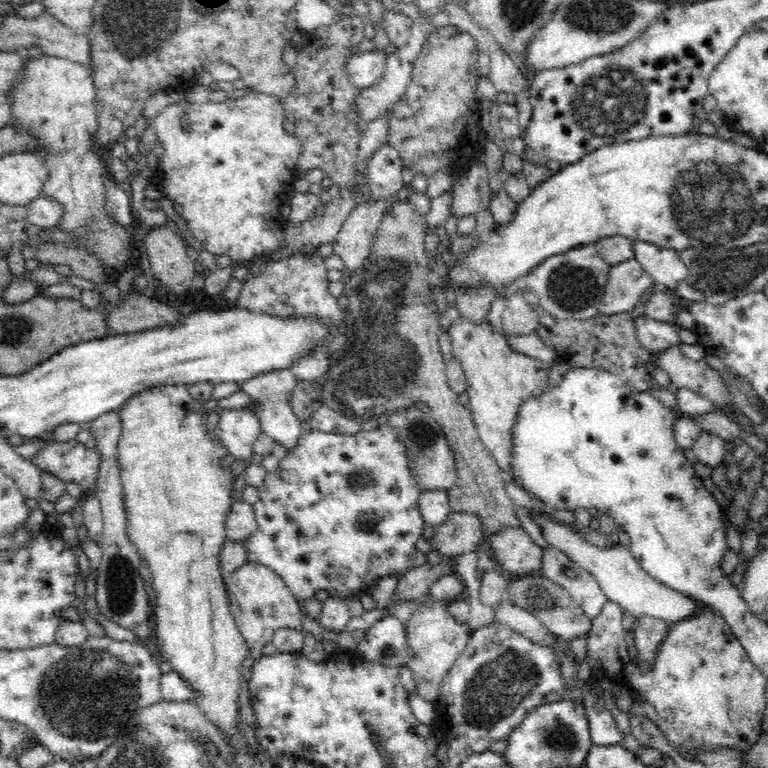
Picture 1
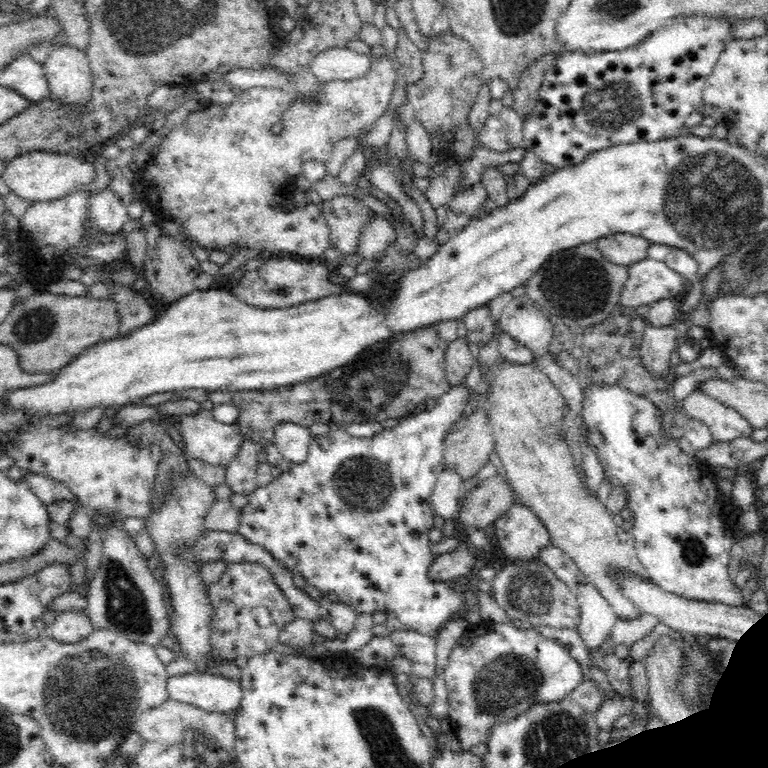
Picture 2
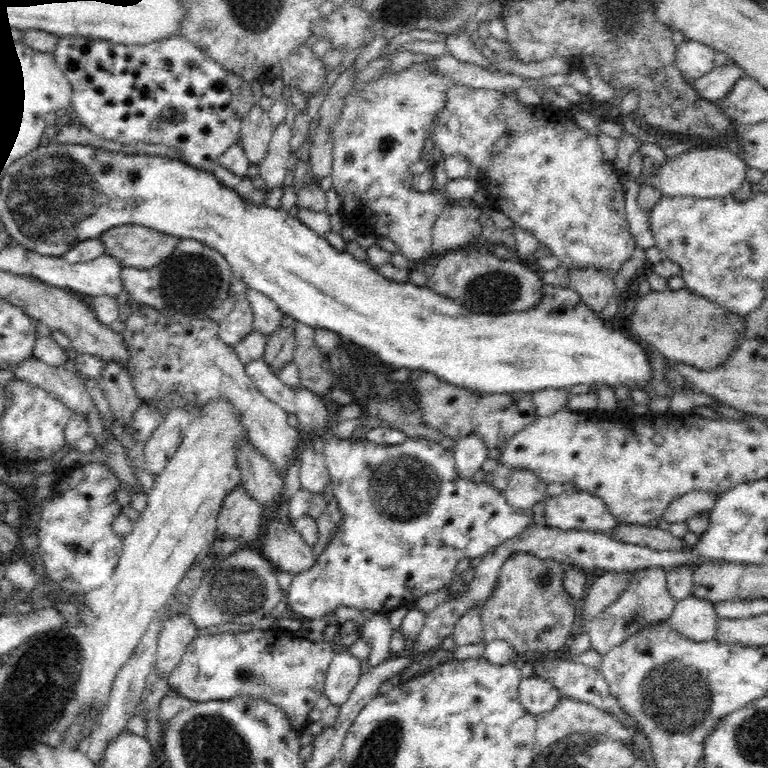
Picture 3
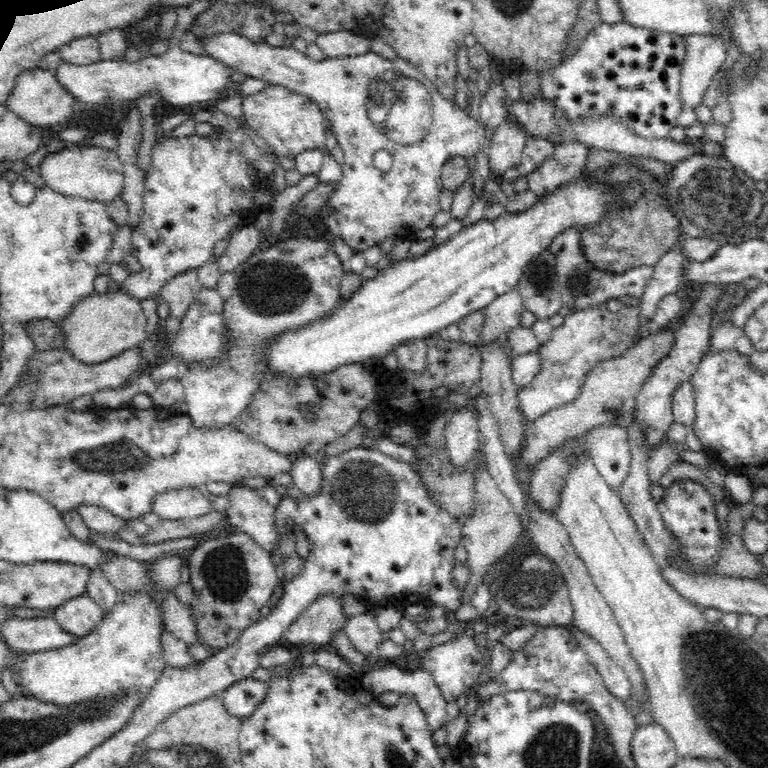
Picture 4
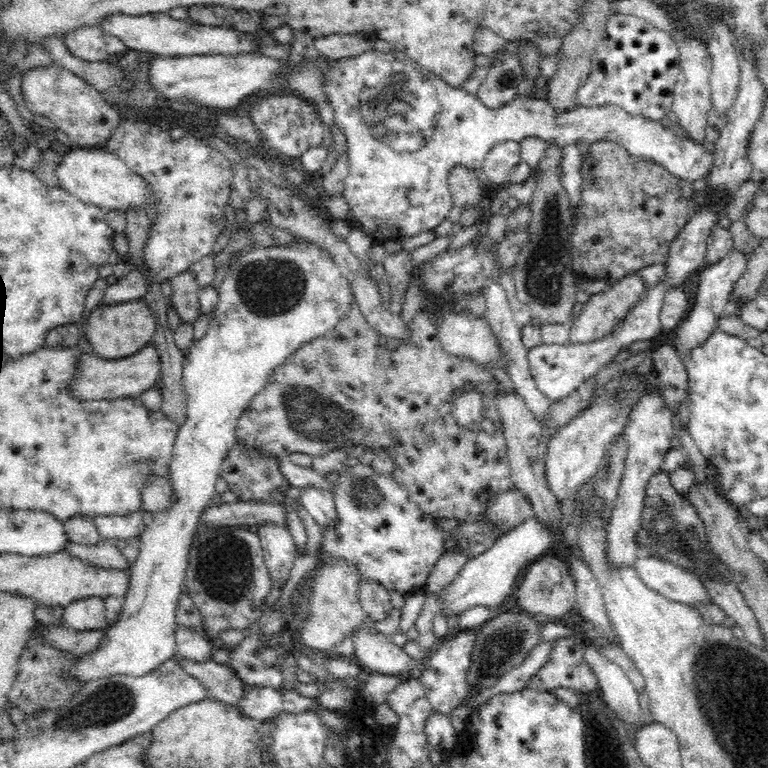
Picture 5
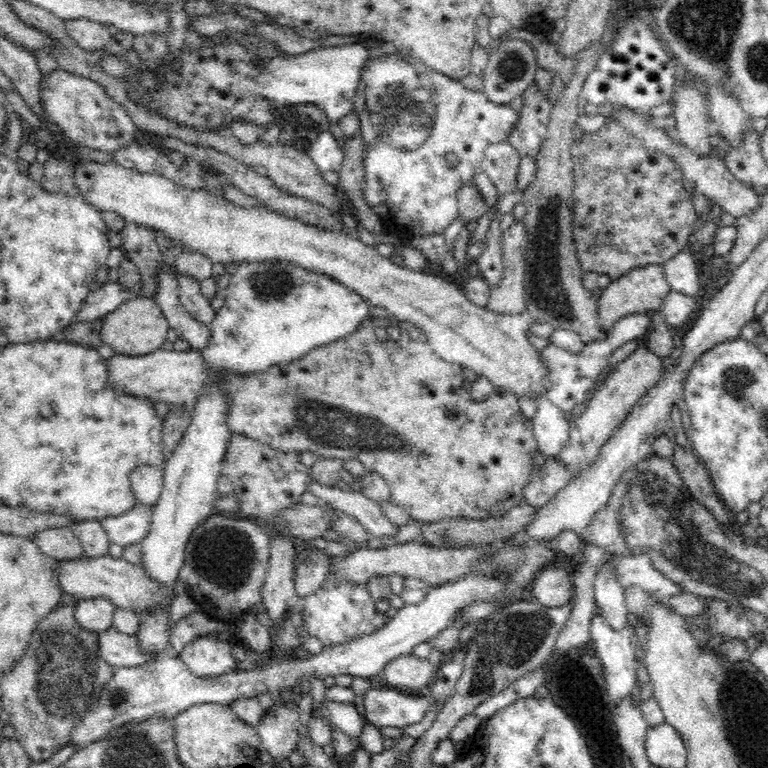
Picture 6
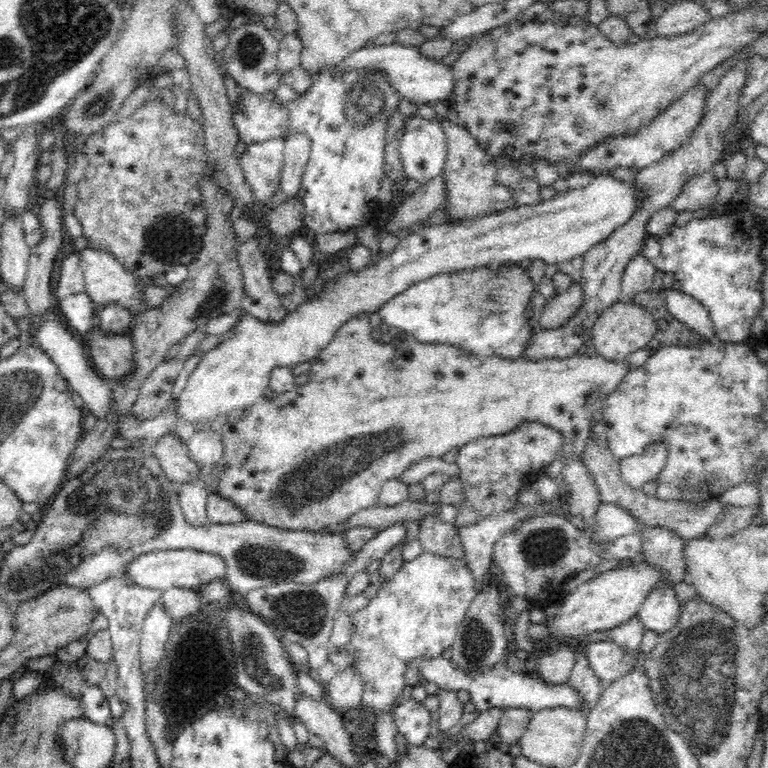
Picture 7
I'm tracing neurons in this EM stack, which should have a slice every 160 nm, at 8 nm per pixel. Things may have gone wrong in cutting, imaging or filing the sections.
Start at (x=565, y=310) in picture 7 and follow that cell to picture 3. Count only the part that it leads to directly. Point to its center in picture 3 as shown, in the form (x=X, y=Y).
(x=595, y=289)

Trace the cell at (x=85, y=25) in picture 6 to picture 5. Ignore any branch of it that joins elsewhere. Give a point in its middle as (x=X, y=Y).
(x=90, y=43)

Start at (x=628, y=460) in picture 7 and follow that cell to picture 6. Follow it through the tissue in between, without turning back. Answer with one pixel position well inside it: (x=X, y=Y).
(x=147, y=482)

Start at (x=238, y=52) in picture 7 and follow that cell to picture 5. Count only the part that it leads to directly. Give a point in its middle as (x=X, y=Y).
(x=501, y=86)

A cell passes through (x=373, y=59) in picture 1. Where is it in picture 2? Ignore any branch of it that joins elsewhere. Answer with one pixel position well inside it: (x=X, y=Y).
(x=338, y=64)

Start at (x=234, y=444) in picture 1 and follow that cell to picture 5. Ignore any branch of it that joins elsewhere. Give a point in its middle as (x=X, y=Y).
(x=280, y=549)

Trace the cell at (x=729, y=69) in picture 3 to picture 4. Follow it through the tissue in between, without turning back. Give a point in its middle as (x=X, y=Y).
(x=181, y=79)

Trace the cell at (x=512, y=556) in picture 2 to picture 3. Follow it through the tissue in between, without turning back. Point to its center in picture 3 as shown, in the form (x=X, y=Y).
(x=240, y=517)

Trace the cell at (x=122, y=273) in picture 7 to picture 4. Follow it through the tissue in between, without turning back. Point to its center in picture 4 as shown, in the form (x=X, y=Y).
(x=589, y=337)

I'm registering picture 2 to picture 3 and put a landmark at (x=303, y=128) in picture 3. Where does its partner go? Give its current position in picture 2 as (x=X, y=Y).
(x=464, y=128)

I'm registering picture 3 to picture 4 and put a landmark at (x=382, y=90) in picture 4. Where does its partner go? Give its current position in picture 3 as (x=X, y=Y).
(x=385, y=90)

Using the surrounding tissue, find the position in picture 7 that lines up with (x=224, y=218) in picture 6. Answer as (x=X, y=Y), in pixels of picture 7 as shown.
(x=543, y=218)

